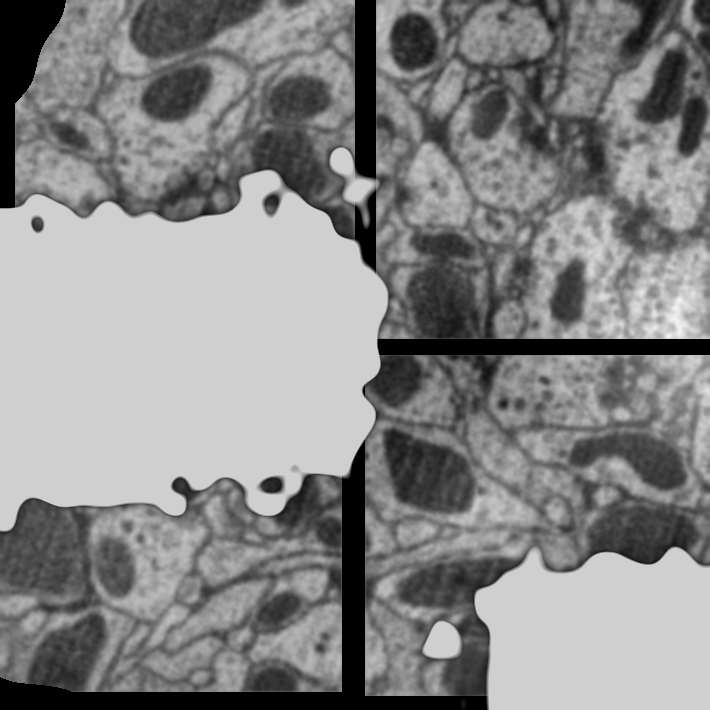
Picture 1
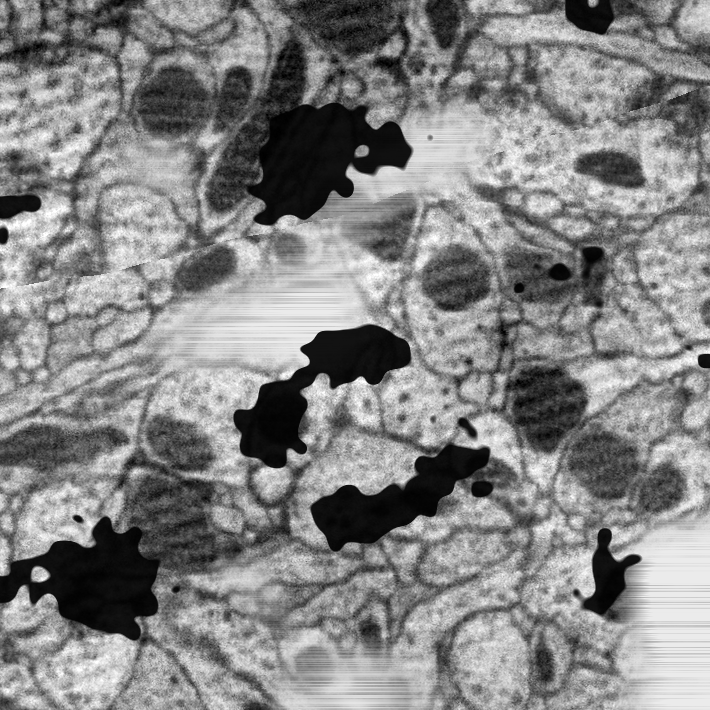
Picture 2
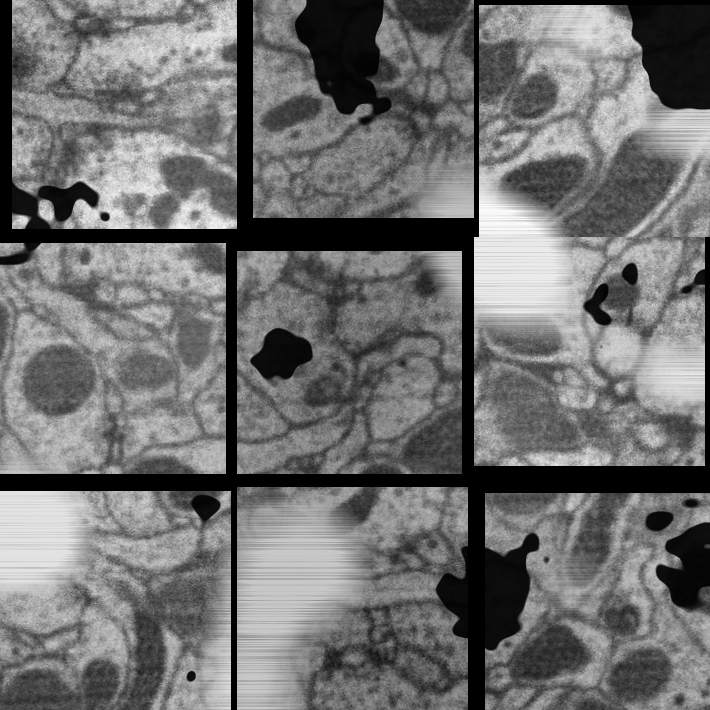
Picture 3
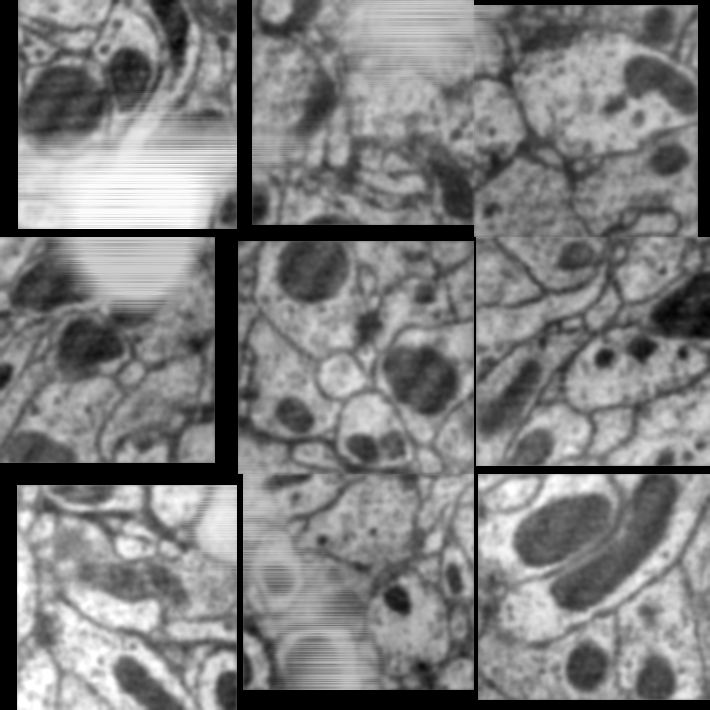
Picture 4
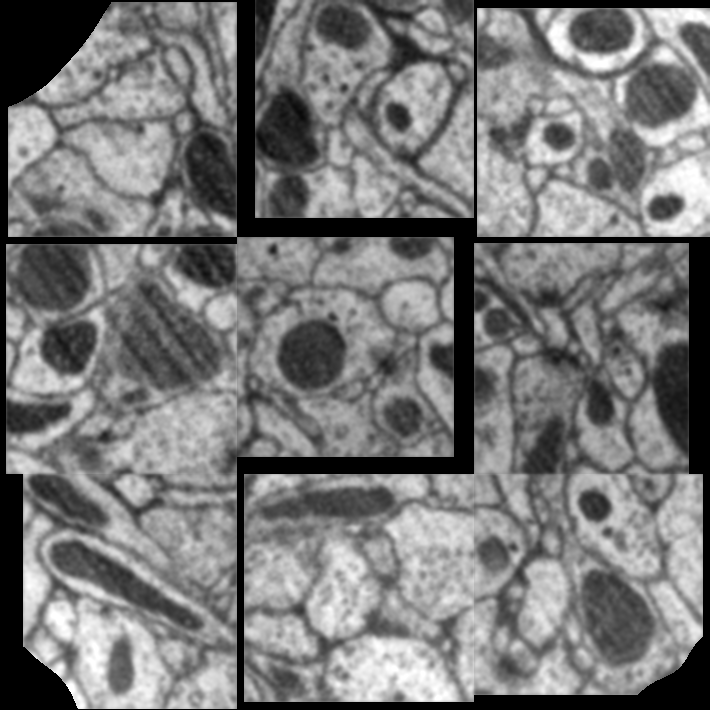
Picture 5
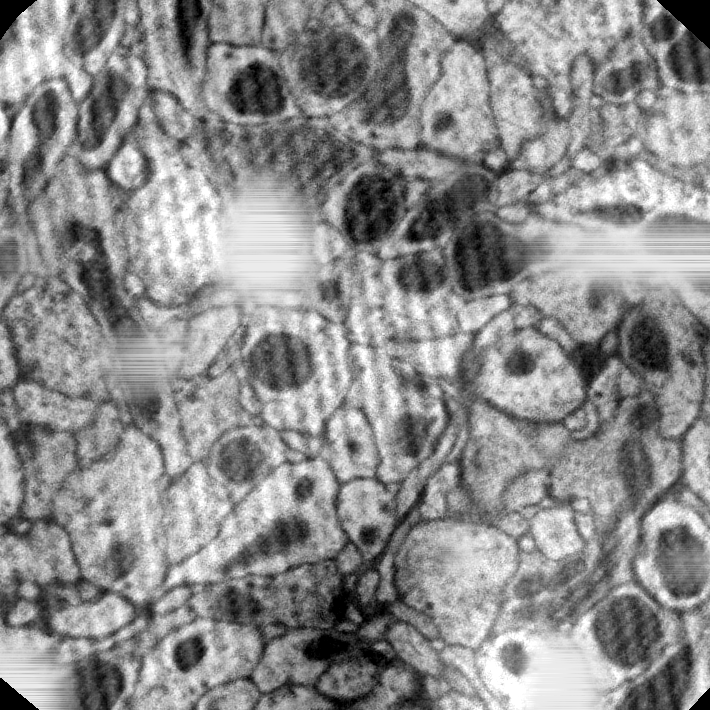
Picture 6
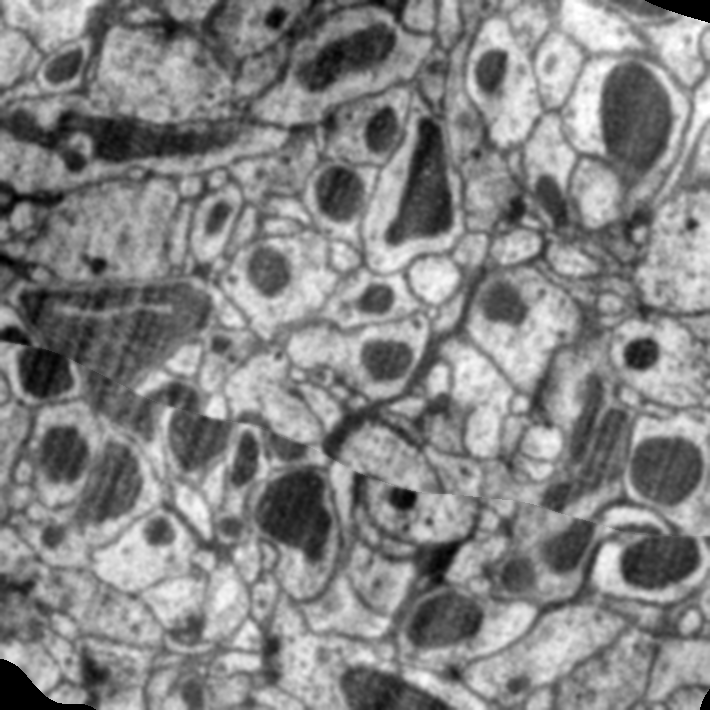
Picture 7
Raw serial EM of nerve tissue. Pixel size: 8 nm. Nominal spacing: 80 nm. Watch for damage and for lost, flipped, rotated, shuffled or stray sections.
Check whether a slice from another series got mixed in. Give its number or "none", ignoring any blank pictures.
none

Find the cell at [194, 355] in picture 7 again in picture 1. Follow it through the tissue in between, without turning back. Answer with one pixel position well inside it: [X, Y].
[413, 530]

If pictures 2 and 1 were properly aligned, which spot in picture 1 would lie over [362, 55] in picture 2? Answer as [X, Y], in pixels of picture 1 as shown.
[592, 521]

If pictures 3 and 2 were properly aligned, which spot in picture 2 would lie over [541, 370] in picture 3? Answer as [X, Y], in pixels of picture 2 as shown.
[194, 486]

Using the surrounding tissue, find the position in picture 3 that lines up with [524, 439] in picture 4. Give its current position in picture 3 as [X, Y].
[517, 90]

